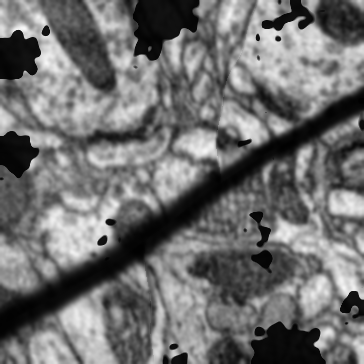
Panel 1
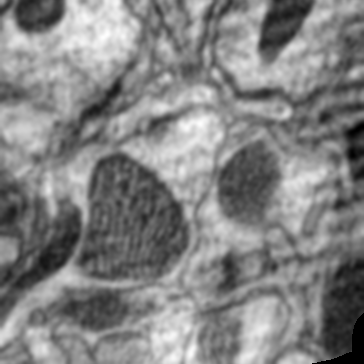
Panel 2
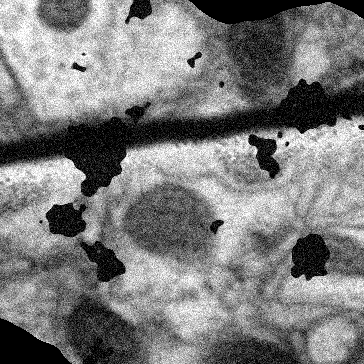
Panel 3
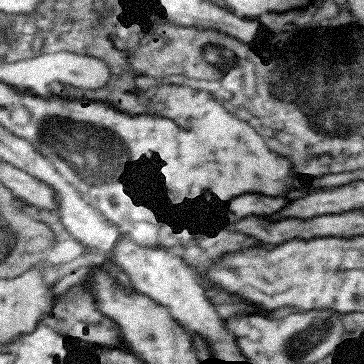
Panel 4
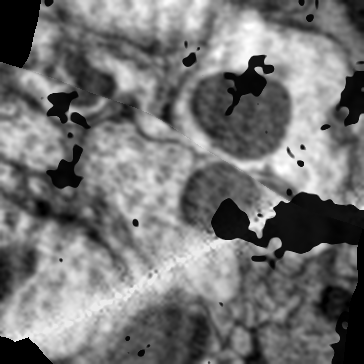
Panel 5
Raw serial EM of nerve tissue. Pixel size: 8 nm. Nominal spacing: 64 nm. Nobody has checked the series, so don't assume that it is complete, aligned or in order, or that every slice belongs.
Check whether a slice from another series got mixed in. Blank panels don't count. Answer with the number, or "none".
4

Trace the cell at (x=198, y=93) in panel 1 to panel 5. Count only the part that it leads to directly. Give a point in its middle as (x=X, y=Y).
(x=36, y=185)

